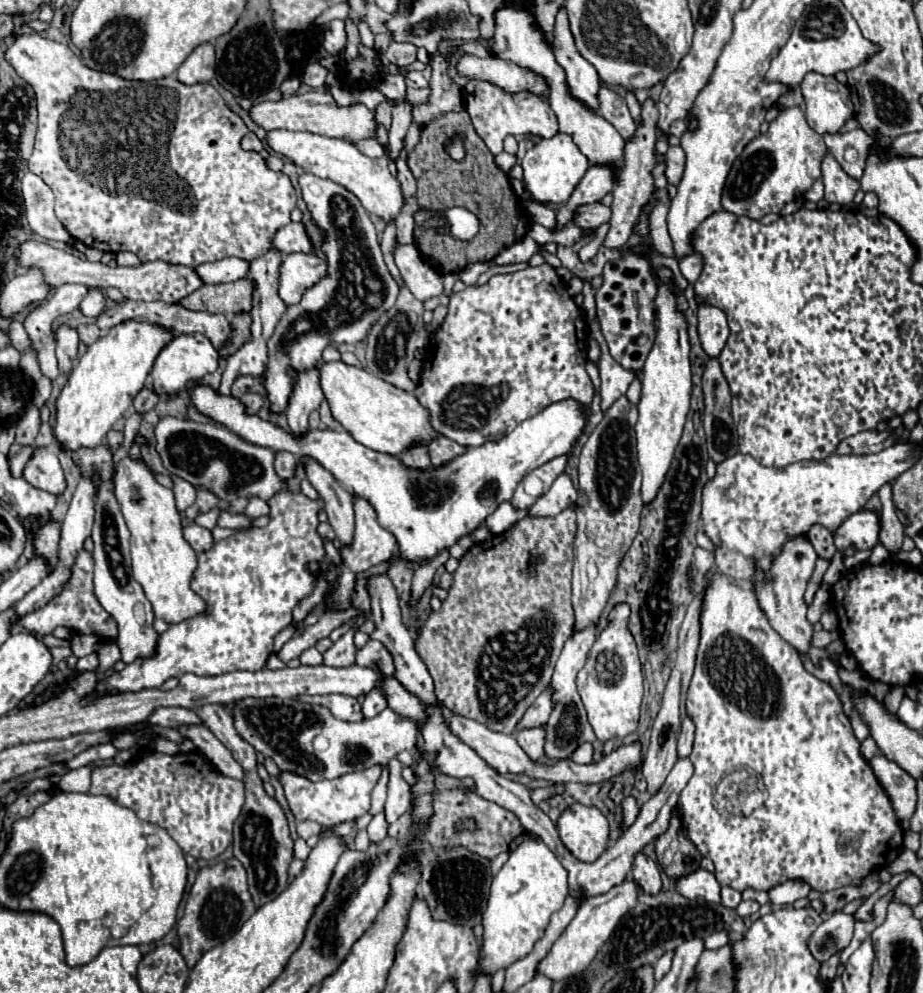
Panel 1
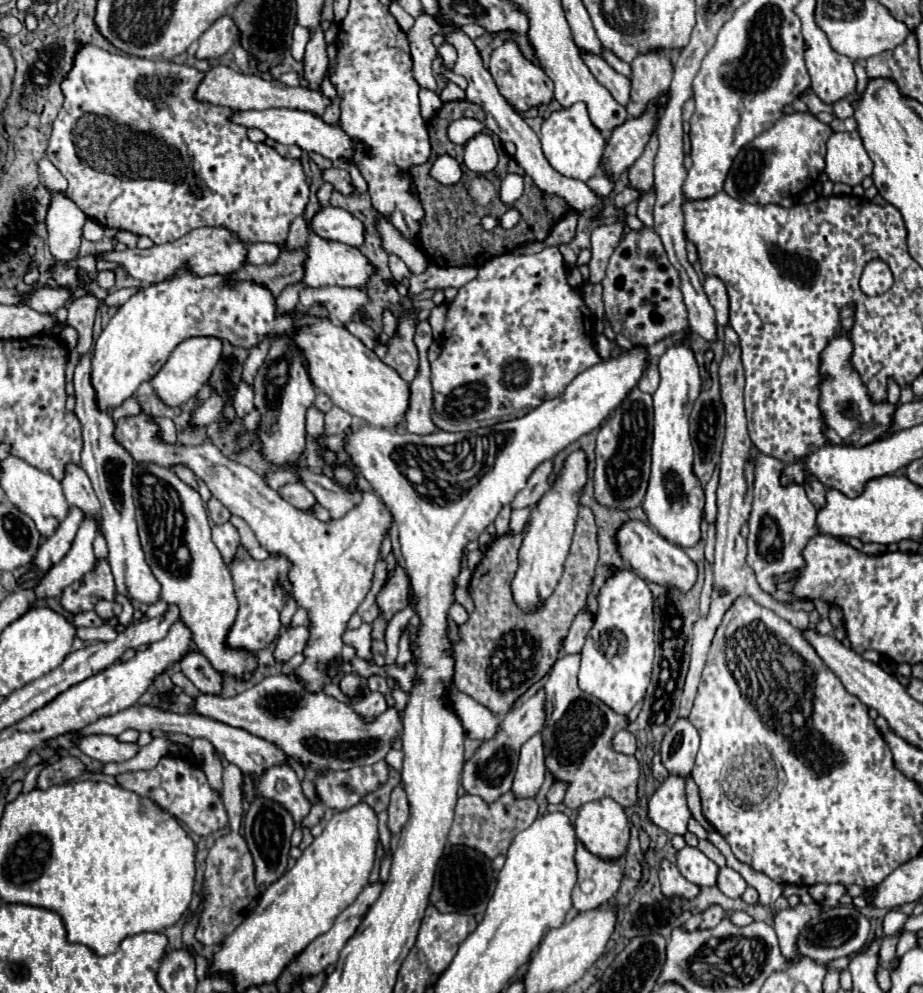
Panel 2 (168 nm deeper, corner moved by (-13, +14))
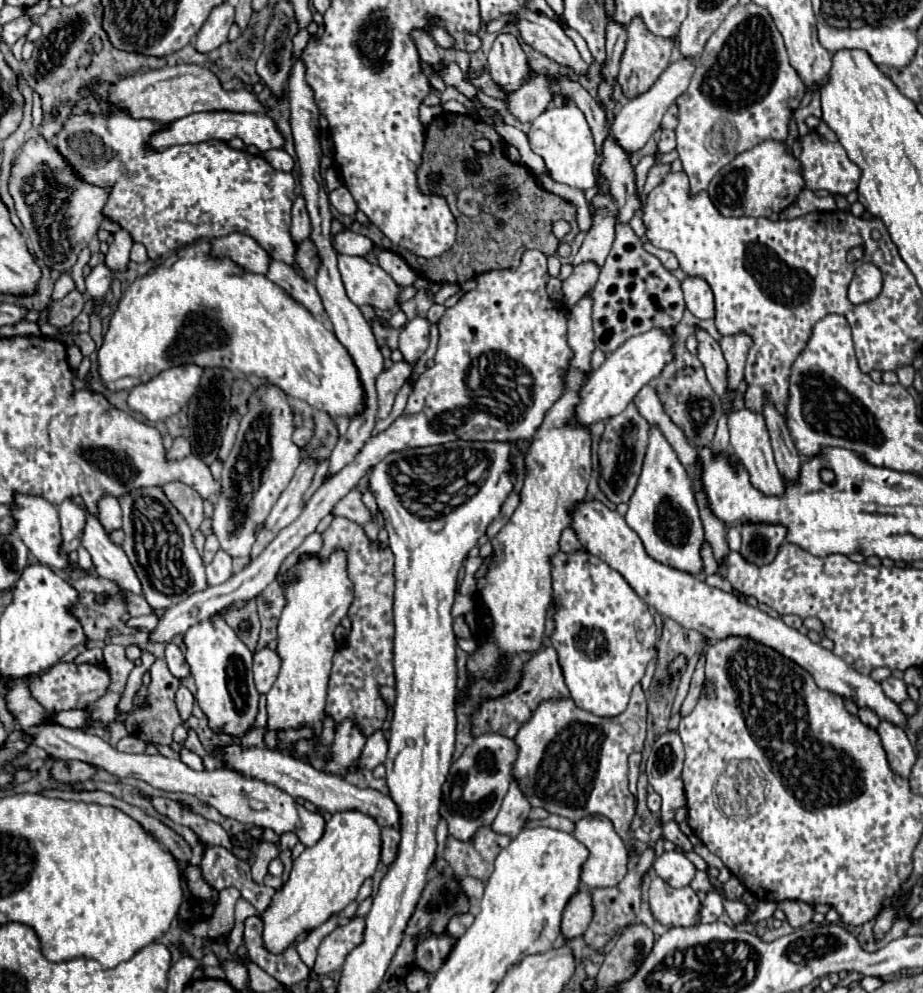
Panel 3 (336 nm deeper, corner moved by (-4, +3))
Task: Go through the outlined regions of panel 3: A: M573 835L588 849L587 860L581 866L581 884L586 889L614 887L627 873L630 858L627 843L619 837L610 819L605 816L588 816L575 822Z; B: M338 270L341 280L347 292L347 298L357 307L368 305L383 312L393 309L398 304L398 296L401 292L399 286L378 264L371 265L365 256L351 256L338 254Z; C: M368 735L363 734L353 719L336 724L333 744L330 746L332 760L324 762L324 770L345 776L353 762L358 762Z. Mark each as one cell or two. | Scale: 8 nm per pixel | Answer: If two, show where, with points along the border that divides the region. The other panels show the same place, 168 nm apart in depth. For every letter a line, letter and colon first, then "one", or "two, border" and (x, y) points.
A: one
B: one
C: one

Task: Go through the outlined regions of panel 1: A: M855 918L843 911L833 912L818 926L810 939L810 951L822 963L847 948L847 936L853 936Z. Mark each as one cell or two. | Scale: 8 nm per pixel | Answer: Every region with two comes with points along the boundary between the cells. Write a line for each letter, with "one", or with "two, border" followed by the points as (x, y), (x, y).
A: one

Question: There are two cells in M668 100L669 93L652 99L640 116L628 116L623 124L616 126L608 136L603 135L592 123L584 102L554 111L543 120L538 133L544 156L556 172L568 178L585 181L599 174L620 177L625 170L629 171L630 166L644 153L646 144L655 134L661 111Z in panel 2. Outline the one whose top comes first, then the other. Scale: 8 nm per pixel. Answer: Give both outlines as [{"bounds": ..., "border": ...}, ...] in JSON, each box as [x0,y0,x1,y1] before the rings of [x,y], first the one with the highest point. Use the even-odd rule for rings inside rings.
[{"bounds":[601,93,669,178],"border":[[[669,93],[661,94],[647,104],[640,116],[628,116],[607,136],[601,160],[602,174],[615,178],[629,171],[630,166],[642,156],[646,144],[655,134],[658,121],[669,100]]]},{"bounds":[538,102,607,181],"border":[[[578,102],[569,108],[552,112],[543,120],[538,135],[546,160],[562,176],[585,181],[602,174],[601,160],[607,136],[590,120],[586,103]]]}]

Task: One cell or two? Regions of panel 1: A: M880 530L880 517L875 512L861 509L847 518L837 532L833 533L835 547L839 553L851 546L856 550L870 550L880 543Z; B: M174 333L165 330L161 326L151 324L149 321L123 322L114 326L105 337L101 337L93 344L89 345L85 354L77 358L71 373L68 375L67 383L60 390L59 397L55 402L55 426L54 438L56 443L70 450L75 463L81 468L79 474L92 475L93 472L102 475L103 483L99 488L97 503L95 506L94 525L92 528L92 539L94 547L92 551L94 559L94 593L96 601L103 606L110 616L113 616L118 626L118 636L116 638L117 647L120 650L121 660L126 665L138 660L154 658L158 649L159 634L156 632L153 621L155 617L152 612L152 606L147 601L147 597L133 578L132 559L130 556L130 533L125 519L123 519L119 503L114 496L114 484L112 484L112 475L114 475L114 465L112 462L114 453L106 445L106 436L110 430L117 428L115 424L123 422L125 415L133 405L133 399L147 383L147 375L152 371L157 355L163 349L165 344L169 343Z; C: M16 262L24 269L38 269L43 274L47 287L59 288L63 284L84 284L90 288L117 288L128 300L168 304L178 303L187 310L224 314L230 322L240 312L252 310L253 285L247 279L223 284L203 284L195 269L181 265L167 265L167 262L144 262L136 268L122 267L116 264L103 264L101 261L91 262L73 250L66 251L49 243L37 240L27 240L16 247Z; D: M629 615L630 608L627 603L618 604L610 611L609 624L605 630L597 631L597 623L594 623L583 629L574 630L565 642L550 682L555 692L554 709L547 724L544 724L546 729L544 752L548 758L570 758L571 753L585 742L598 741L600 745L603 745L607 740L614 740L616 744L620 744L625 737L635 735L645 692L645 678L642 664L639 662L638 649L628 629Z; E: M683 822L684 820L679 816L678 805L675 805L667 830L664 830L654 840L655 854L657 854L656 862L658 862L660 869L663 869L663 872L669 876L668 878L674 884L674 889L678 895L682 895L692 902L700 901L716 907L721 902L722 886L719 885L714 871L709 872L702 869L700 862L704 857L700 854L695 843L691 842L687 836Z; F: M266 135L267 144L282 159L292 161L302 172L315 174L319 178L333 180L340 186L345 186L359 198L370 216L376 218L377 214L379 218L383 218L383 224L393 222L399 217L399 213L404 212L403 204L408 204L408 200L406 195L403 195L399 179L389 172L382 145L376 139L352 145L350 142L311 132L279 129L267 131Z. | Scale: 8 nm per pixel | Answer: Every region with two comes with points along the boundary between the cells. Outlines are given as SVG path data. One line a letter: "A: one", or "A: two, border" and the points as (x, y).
A: one
B: two, border (104, 444), (93, 448), (80, 448), (73, 453)
C: two, border (203, 285), (185, 295), (178, 303)
D: two, border (599, 632), (575, 679), (587, 721), (596, 740)
E: two, border (701, 869), (696, 869), (686, 876), (681, 876), (673, 883)
F: two, border (356, 147), (371, 157), (383, 155)

